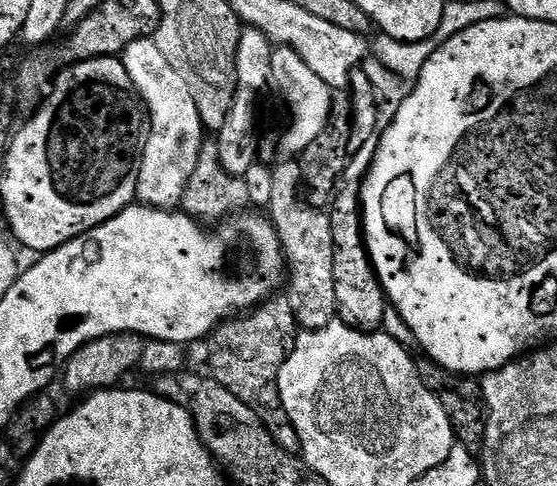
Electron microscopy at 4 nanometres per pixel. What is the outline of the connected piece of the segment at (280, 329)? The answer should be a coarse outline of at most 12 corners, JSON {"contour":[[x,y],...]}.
{"contour":[[286,297],[210,336],[210,374],[292,453],[297,429],[279,396],[295,348]]}

